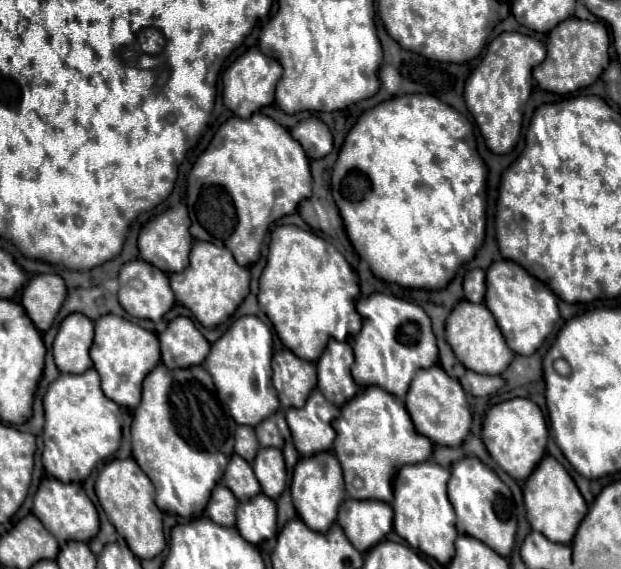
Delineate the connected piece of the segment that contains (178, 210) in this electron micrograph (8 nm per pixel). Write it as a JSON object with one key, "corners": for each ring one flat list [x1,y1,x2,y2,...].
{"corners":[[185,205,167,209,165,213,157,215,139,233,141,259,145,259,147,263,159,267,165,273,183,271,187,267,187,263,189,263,189,251,191,251,191,245,193,245,193,237,189,233,189,225,191,225,191,221,187,219,187,207]]}

